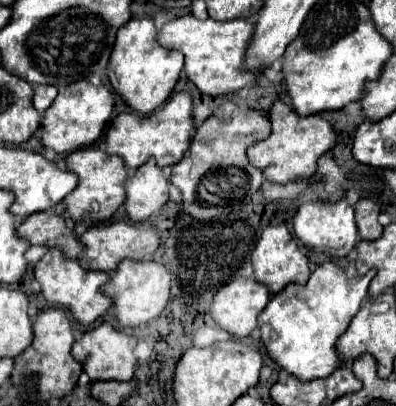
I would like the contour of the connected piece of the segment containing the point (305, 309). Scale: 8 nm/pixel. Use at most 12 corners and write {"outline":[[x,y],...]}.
{"outline":[[326,260],[258,316],[268,354],[300,380],[344,366],[336,344],[366,300]]}

